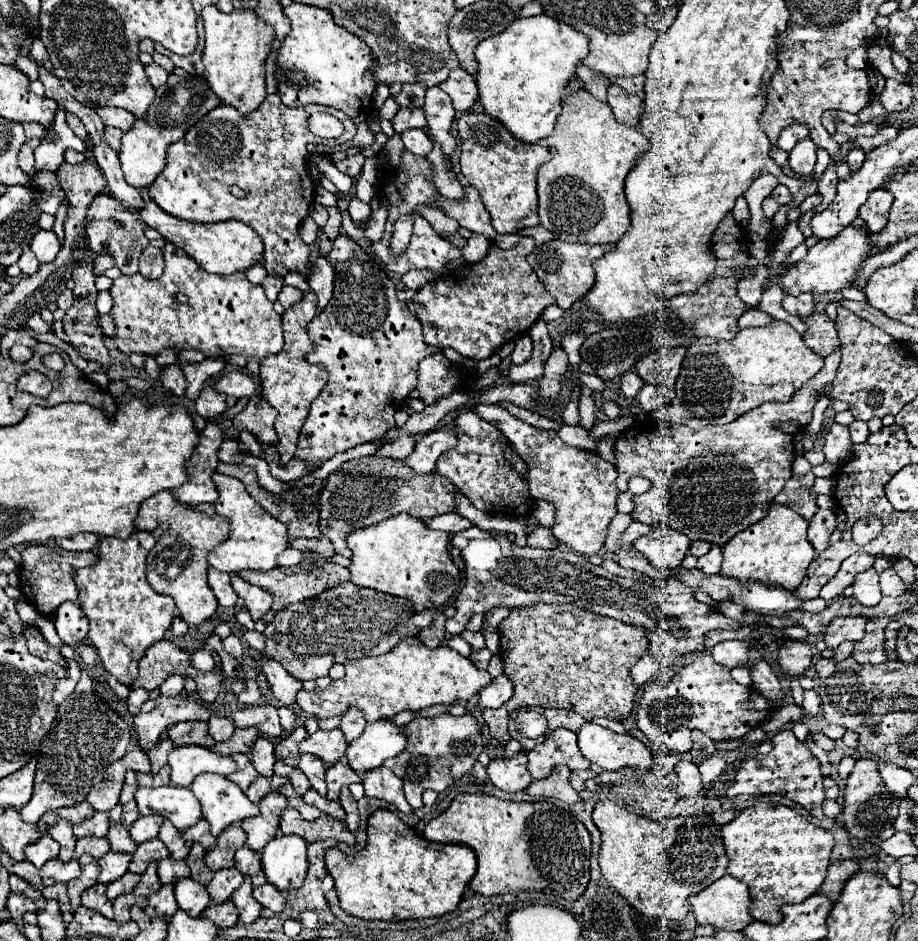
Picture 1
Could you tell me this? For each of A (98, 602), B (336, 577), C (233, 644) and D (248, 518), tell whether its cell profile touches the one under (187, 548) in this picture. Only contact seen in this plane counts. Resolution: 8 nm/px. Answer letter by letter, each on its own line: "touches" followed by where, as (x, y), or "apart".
A: touches (146, 559)
B: apart
C: apart
D: touches (228, 535)

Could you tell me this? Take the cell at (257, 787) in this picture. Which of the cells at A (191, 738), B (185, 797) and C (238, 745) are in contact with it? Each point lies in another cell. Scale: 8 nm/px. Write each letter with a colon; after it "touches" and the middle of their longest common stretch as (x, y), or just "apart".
A: apart
B: apart
C: apart

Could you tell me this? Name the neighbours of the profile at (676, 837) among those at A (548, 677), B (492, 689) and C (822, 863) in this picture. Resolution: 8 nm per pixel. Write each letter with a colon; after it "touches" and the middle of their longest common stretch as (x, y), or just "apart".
A: apart
B: apart
C: touches (724, 849)

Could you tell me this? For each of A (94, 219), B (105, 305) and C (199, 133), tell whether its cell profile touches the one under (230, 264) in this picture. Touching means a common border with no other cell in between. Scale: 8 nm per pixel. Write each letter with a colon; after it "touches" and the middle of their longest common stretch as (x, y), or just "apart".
A: touches (137, 216)
B: apart
C: touches (209, 222)

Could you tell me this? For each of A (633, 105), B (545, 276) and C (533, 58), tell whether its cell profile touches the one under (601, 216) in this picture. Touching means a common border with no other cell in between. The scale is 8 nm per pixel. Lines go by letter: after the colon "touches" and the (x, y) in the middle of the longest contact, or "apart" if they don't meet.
A: touches (616, 117)
B: touches (584, 242)
C: touches (555, 120)

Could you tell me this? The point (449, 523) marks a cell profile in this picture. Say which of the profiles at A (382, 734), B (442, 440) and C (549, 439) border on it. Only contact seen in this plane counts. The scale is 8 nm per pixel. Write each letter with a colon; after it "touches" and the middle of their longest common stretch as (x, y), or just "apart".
A: apart
B: apart
C: apart

